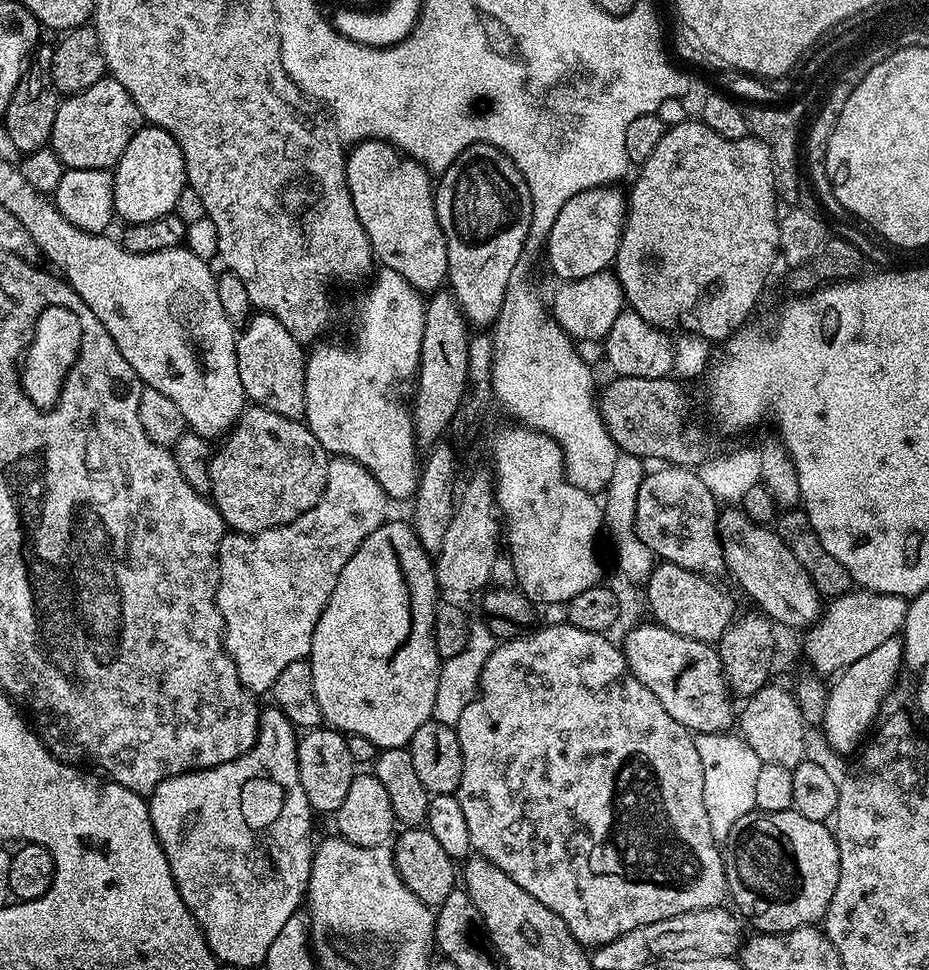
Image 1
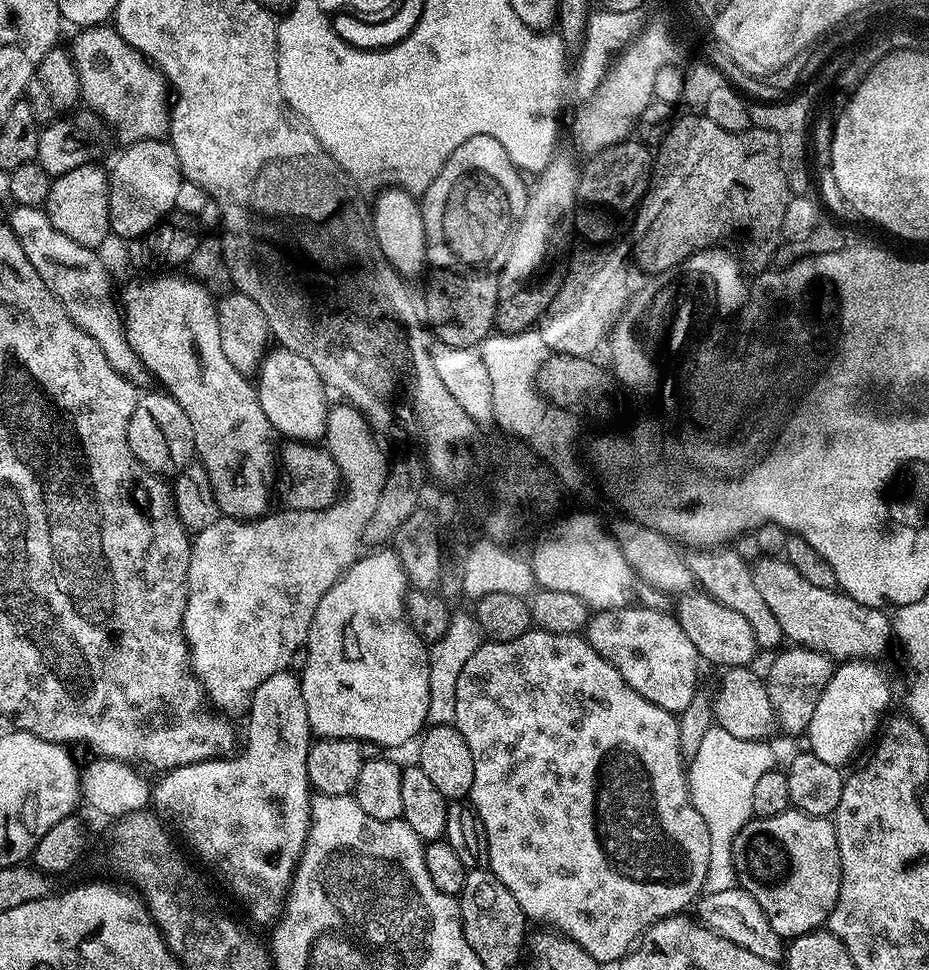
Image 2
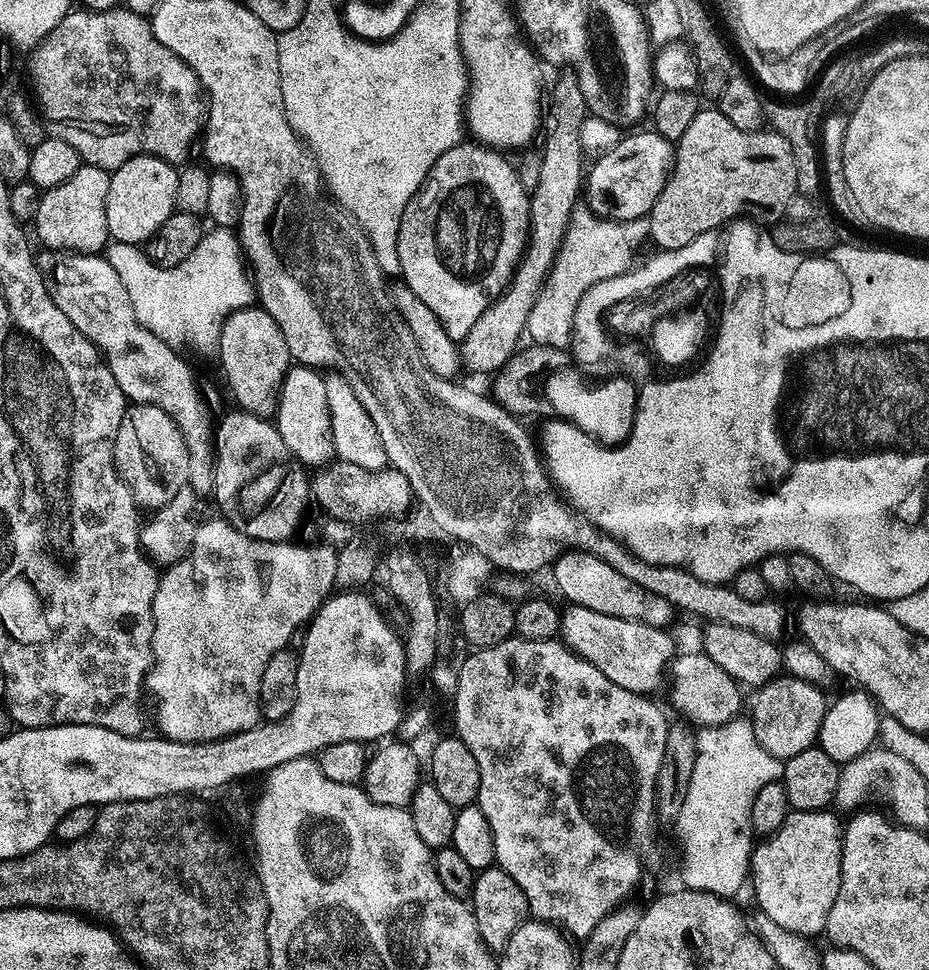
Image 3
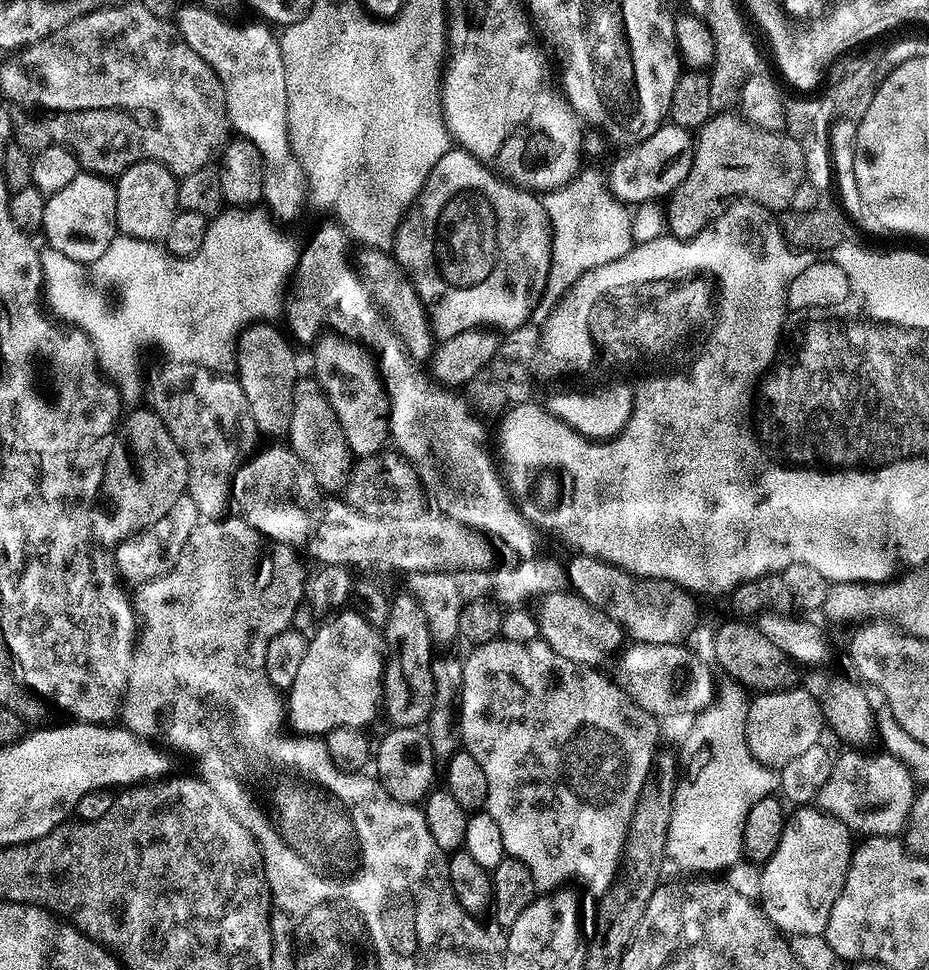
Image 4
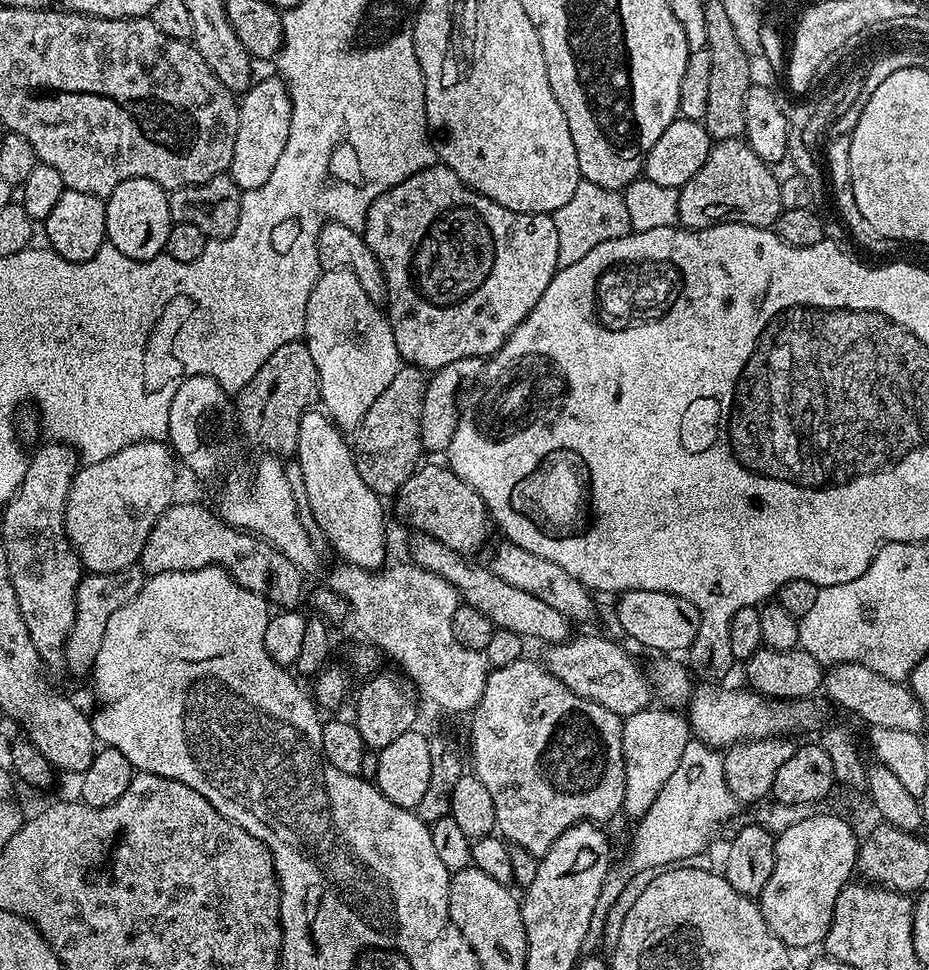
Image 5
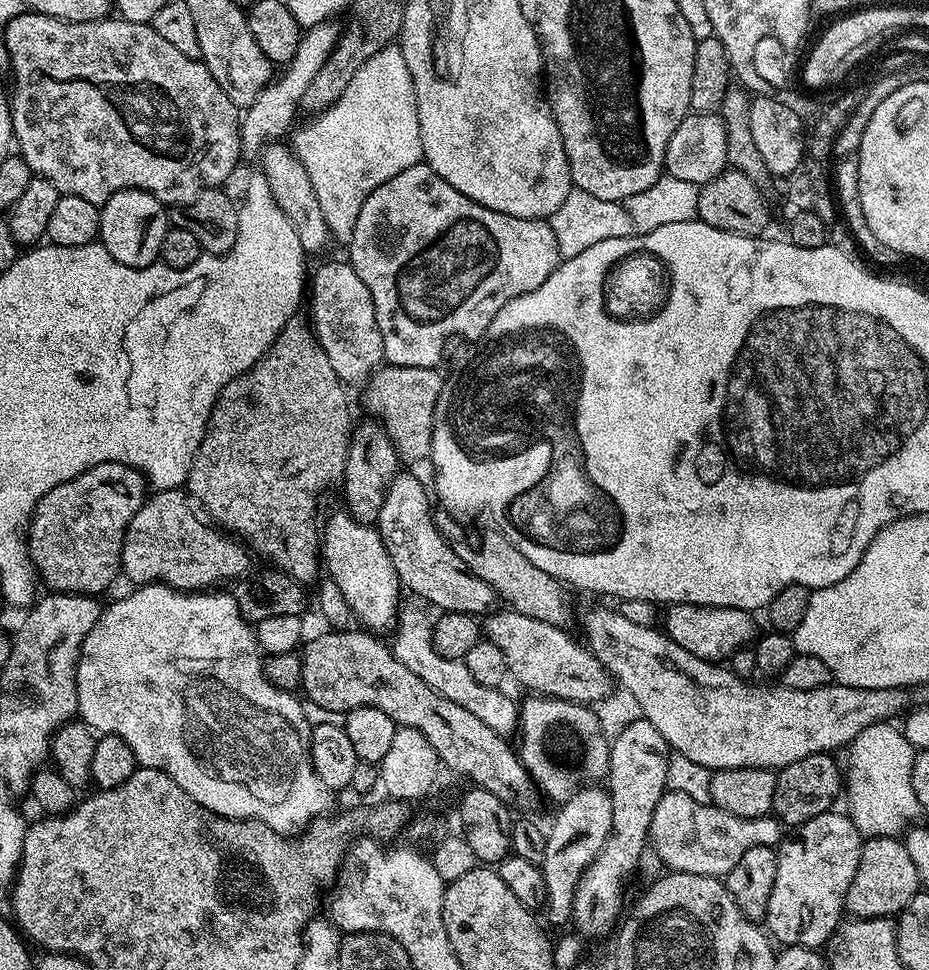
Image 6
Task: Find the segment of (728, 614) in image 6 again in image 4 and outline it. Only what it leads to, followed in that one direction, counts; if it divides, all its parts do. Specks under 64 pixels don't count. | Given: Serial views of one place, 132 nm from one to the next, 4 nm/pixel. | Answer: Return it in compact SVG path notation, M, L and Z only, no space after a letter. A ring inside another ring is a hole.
M579 554L567 561L571 587L583 600L605 612L625 633L638 644L684 644L687 636L700 620L697 597L679 588L674 582L647 580L644 576L631 576L612 564L601 564L592 556Z

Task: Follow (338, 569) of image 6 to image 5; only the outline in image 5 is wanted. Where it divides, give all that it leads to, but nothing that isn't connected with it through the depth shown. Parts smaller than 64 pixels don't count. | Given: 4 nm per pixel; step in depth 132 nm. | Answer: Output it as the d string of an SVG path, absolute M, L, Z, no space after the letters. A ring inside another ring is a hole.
M309 410L300 419L294 456L301 464L305 479L306 492L302 496L308 501L308 508L316 519L315 527L323 532L327 547L332 547L343 563L379 570L389 559L388 544L384 541L382 500L359 477L353 445L347 439L344 441L344 436L323 411Z

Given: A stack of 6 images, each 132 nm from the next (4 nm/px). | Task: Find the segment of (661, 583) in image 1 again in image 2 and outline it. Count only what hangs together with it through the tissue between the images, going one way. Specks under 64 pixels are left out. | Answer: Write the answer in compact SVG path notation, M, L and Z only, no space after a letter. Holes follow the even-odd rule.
M687 590L679 593L674 604L676 621L690 642L694 642L694 650L698 650L701 661L717 664L721 670L742 668L751 665L752 659L758 655L754 630L750 630L750 622L742 618L734 610L722 606L713 596L703 590Z

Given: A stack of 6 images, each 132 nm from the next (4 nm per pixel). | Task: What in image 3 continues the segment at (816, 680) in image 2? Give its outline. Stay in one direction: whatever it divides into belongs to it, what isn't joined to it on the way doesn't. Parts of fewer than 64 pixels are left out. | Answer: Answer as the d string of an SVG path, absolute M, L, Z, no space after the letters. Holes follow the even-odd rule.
M777 678L755 689L750 719L760 745L782 761L813 747L826 709L820 692L823 691L817 685L795 678Z

